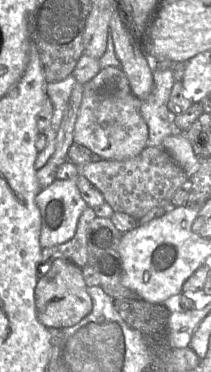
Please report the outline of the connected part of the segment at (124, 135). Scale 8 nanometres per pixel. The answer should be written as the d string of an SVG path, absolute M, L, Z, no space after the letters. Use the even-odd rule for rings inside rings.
M108 84L98 90L84 88L74 126L74 142L84 145L103 160L124 160L137 156L147 146L148 139L141 102L131 90L121 93L115 84Z

